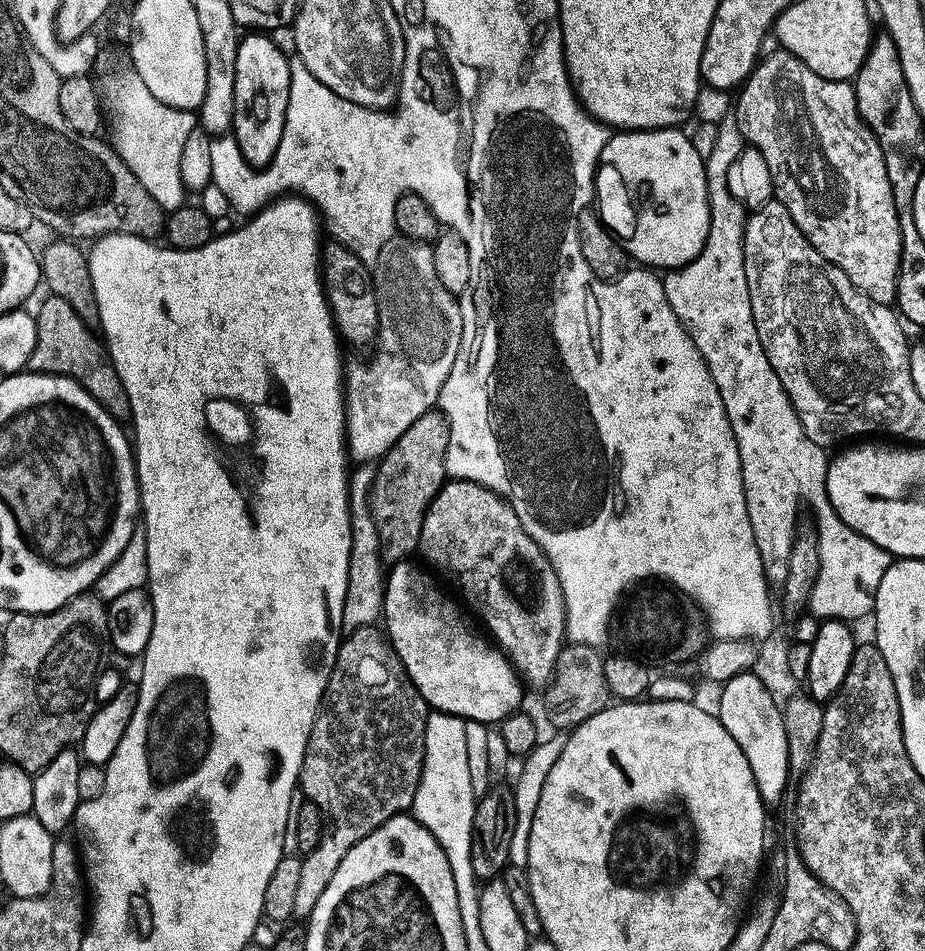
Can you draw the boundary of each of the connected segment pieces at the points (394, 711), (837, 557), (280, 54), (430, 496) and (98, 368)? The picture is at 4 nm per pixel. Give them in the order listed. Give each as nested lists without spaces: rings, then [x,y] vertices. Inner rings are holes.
[[[379,627],[358,630],[341,643],[300,771],[300,788],[303,795],[304,792],[308,795],[305,796],[307,803],[318,806],[324,815],[324,837],[314,854],[303,857],[302,879],[294,905],[297,921],[307,921],[314,914],[330,882],[334,882],[334,874],[338,874],[342,862],[346,862],[346,854],[350,854],[358,842],[370,838],[370,834],[386,826],[386,822],[411,813],[424,773],[429,715],[427,702]]]
[[[728,118],[723,121],[715,129],[716,141],[712,144],[712,157],[707,157],[708,166],[708,193],[710,194],[710,214],[712,215],[712,225],[710,226],[710,238],[706,242],[706,246],[702,250],[702,254],[698,254],[698,258],[694,258],[694,262],[690,262],[685,268],[672,270],[663,277],[664,289],[666,290],[666,298],[670,302],[670,306],[674,310],[674,314],[678,314],[678,318],[684,323],[684,328],[690,334],[690,338],[694,342],[694,346],[702,354],[702,358],[708,364],[710,374],[714,378],[714,382],[718,386],[718,390],[722,394],[722,402],[726,406],[726,414],[730,426],[734,430],[734,438],[738,442],[738,450],[742,458],[742,474],[744,475],[744,485],[746,486],[746,506],[750,510],[750,524],[754,526],[754,536],[758,542],[758,550],[762,554],[762,566],[764,573],[768,579],[769,585],[783,586],[787,582],[787,574],[790,570],[791,552],[794,550],[798,528],[796,528],[796,519],[800,516],[800,503],[805,500],[810,507],[816,511],[816,524],[818,529],[819,545],[820,545],[820,573],[817,576],[816,584],[812,590],[810,601],[810,611],[820,616],[819,618],[835,618],[845,622],[853,622],[852,620],[864,620],[873,615],[876,611],[876,595],[878,594],[878,586],[882,586],[882,578],[886,578],[886,570],[890,570],[890,566],[894,562],[893,557],[889,556],[886,550],[882,550],[878,546],[874,546],[874,542],[870,542],[866,537],[854,531],[853,528],[845,527],[841,523],[840,517],[836,515],[834,506],[828,497],[828,465],[830,463],[825,449],[819,448],[818,445],[804,433],[802,422],[798,418],[798,414],[794,410],[794,406],[790,402],[790,398],[786,394],[786,390],[782,386],[782,382],[778,378],[778,374],[774,370],[774,366],[770,366],[770,358],[766,358],[766,350],[762,346],[762,338],[758,338],[758,326],[754,326],[754,314],[752,313],[752,295],[750,294],[750,286],[746,278],[746,254],[744,253],[744,229],[746,227],[746,209],[744,205],[738,202],[738,198],[734,198],[734,194],[730,190],[730,169],[734,166],[734,162],[738,162],[738,158],[743,154],[746,141],[744,131],[740,129],[740,125],[735,119]]]
[[[248,34],[241,39],[238,50],[234,137],[245,158],[259,170],[272,163],[275,150],[283,140],[287,126],[288,95],[291,94],[292,60],[272,40],[275,39],[268,34]]]
[[[430,411],[419,418],[418,422],[414,422],[410,430],[389,450],[388,455],[379,461],[372,482],[372,500],[378,500],[378,496],[382,496],[382,510],[392,520],[400,518],[400,522],[416,522],[418,518],[424,518],[428,507],[449,479],[444,468],[447,453],[448,422],[439,411]]]
[[[49,295],[47,299],[40,312],[35,313],[38,342],[34,346],[31,371],[37,376],[70,378],[81,384],[116,420],[131,421],[130,397],[101,337],[86,326],[69,302],[56,295]]]

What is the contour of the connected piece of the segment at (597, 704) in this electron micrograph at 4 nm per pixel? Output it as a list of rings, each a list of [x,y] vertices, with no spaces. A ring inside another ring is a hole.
[[[573,643],[564,647],[558,658],[556,672],[552,675],[552,683],[543,693],[548,720],[556,727],[556,730],[581,728],[590,718],[602,714],[613,703],[614,697],[606,682],[604,662],[605,657],[599,648]]]

